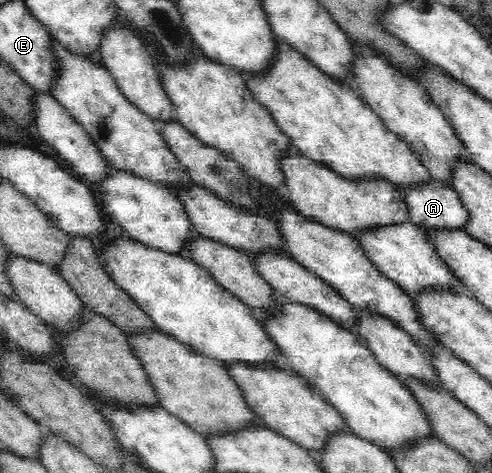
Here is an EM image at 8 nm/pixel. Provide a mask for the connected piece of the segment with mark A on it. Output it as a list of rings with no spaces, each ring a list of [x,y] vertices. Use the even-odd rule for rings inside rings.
[[[440,181],[409,186],[402,190],[408,205],[409,220],[418,228],[434,230],[465,230],[469,212],[465,211],[460,197],[453,190],[444,187]]]

